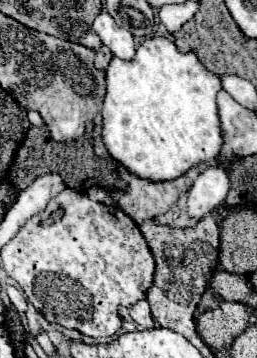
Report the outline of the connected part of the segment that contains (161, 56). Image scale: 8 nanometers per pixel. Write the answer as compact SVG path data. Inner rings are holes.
M146 38L136 50L132 60L112 58L106 68L106 98L102 106L102 140L120 164L124 164L136 176L162 182L174 180L188 172L192 166L212 162L218 158L222 136L216 108L216 94L222 90L222 80L206 72L196 52L180 52L170 38Z

